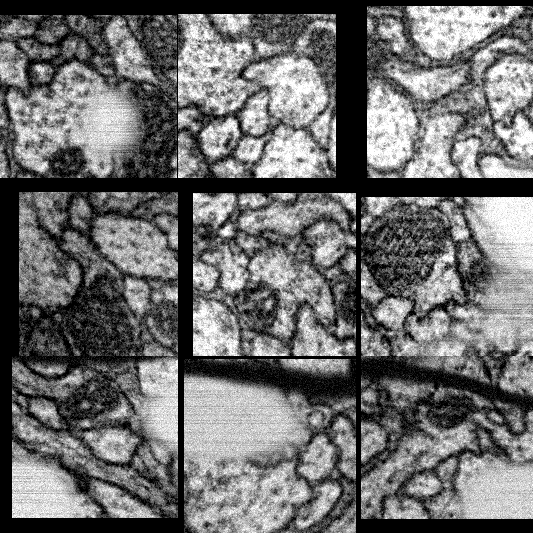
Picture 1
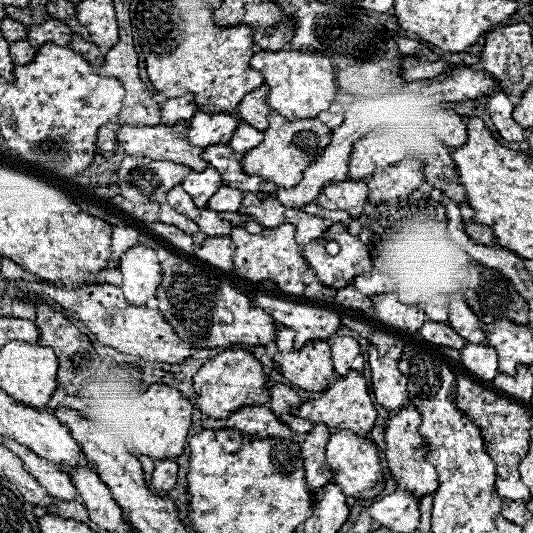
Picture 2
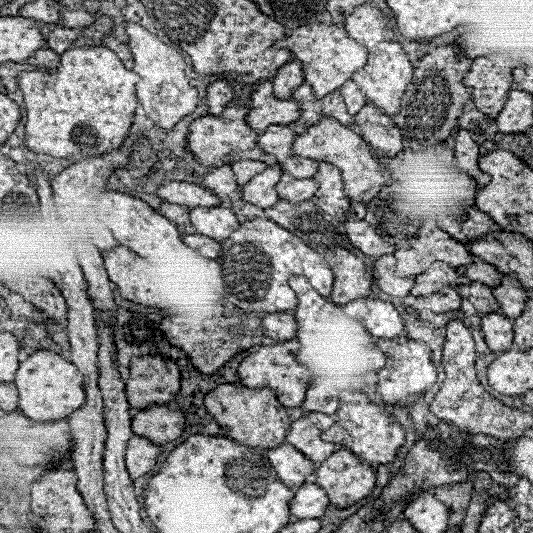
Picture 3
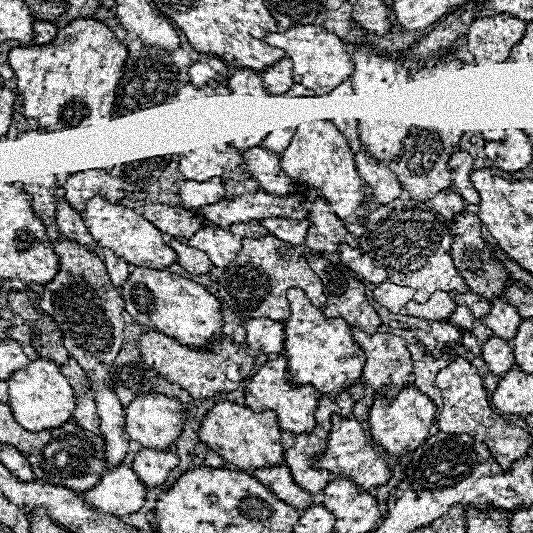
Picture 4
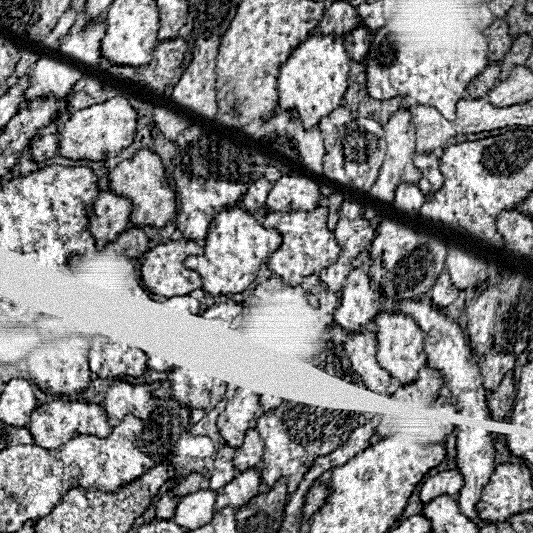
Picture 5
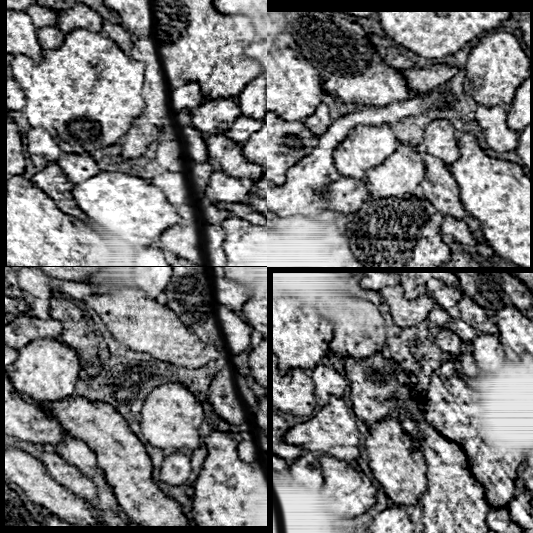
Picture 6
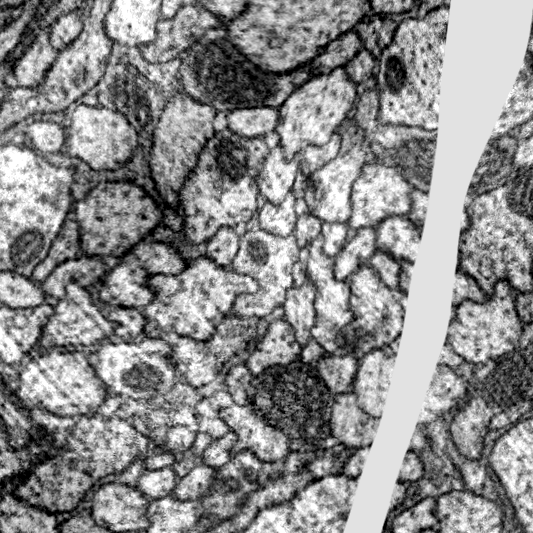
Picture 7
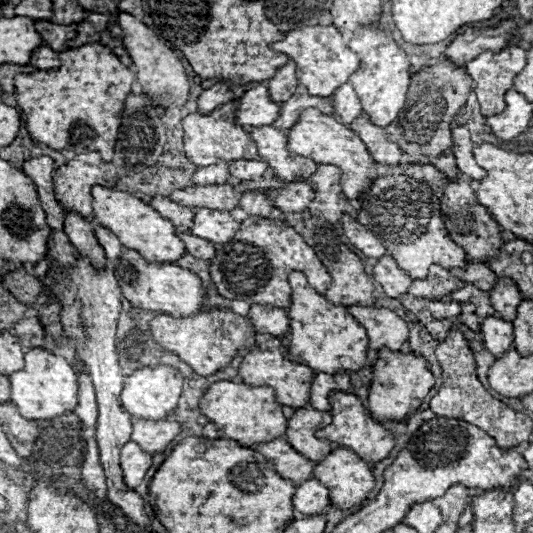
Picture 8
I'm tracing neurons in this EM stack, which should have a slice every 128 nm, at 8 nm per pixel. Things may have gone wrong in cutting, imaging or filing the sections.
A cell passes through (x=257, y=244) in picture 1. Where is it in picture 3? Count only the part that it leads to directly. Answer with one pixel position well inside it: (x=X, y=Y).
(x=261, y=192)

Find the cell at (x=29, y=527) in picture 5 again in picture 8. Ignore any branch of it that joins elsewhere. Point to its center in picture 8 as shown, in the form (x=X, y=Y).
(x=527, y=499)

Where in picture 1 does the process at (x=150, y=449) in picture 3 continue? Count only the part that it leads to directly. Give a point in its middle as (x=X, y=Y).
(x=115, y=444)

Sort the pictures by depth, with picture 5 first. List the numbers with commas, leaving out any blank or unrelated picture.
5, 2, 6, 7, 1, 4, 8, 3

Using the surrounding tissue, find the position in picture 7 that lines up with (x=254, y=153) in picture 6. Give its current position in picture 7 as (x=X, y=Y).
(x=359, y=270)

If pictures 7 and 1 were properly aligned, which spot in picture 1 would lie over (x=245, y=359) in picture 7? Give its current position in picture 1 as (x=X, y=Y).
(x=366, y=308)

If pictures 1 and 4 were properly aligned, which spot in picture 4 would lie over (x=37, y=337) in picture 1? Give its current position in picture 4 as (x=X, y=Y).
(x=21, y=315)

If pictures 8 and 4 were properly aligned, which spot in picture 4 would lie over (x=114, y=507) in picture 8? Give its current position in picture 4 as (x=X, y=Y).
(x=116, y=526)

